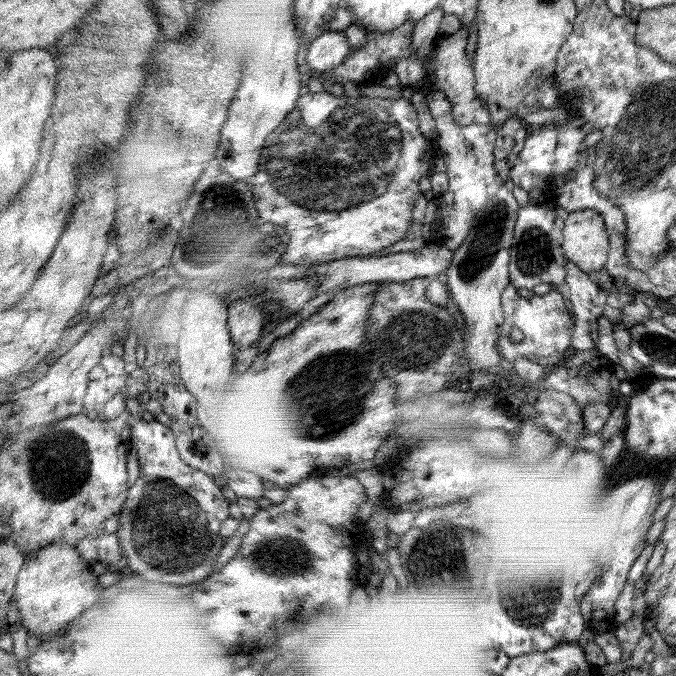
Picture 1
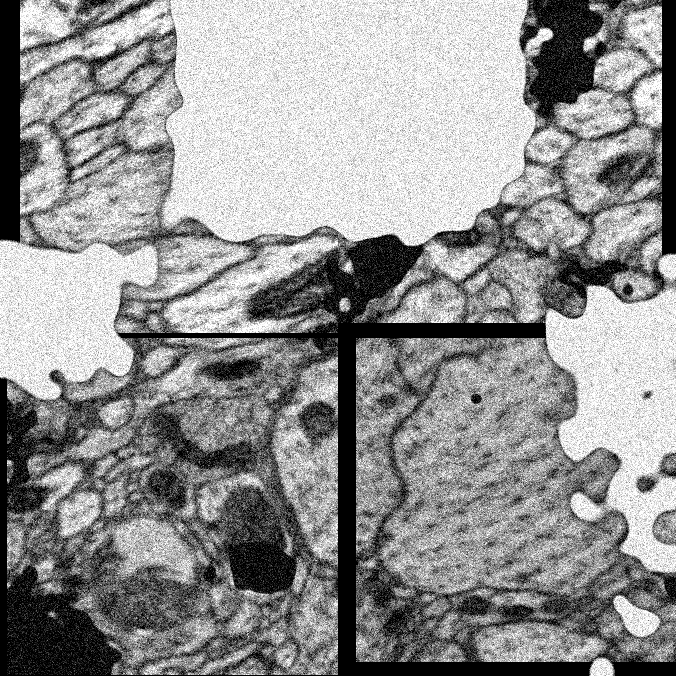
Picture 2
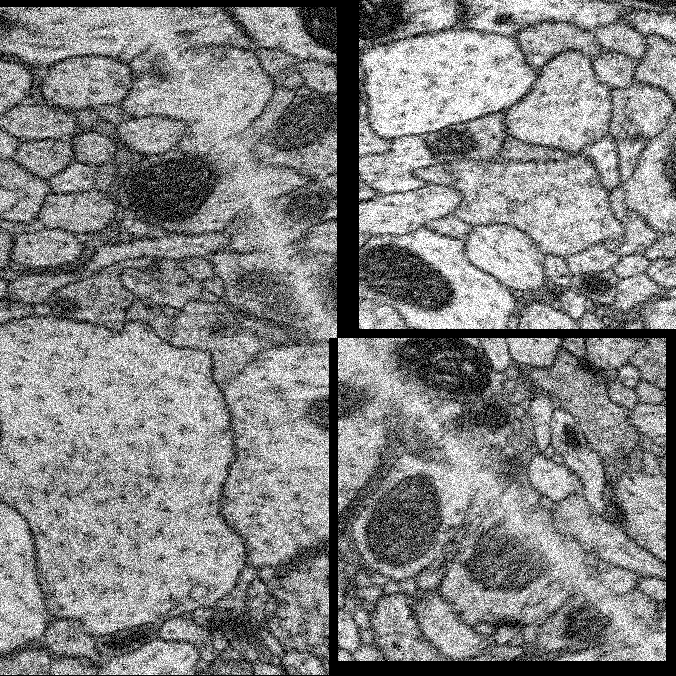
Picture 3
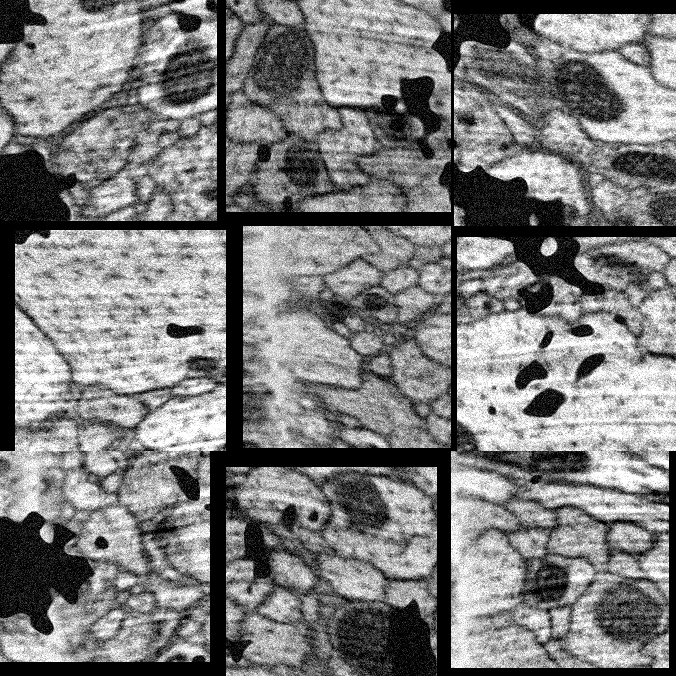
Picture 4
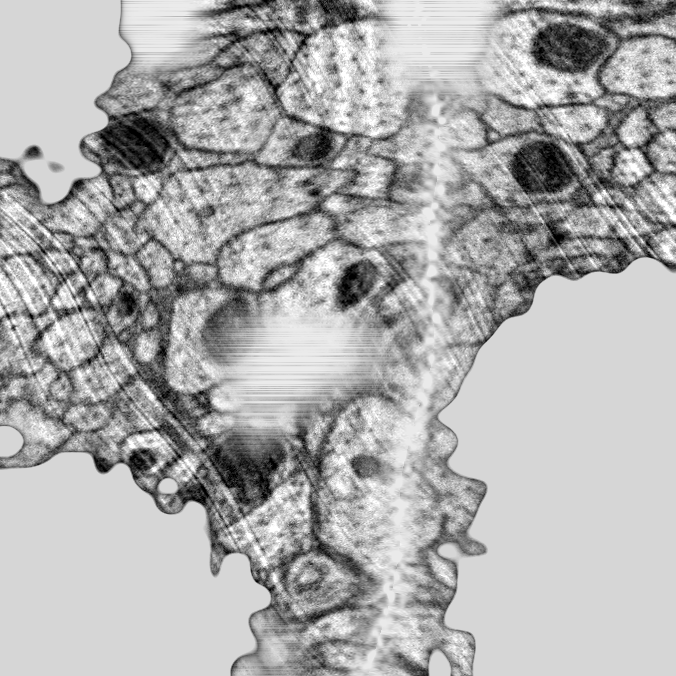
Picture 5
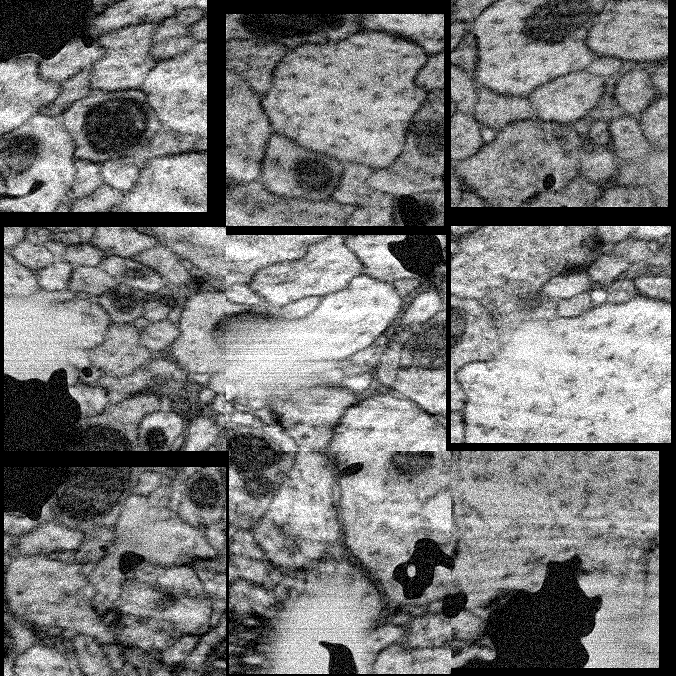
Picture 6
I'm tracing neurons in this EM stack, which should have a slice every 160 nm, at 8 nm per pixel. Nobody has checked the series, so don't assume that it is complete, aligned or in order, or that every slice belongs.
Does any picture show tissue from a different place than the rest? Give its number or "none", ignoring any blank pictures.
1

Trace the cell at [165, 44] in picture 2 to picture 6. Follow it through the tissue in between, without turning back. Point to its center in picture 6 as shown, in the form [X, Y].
[256, 61]

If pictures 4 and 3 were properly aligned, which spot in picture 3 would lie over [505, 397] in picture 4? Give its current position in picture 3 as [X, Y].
[30, 376]

